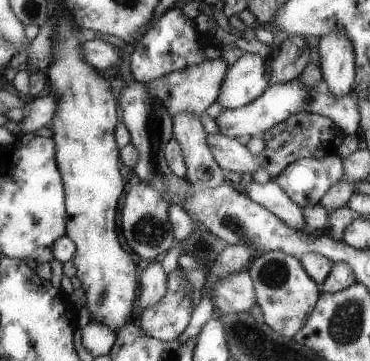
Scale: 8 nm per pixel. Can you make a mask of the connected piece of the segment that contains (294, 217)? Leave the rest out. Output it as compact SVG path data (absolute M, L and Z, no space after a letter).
M274 179L265 184L258 184L257 181L251 180L250 184L245 187L245 193L249 196L249 199L268 208L269 211L279 216L290 226L298 230L307 230L302 207L289 199L289 196Z

